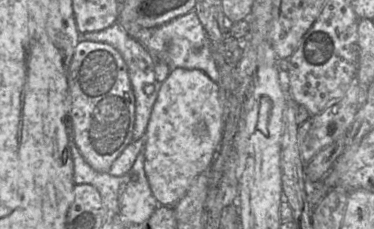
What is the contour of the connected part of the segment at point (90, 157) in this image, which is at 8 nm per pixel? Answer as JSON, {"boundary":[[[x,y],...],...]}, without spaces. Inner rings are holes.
{"boundary":[[[80,40],[75,47],[69,69],[70,134],[85,161],[96,171],[108,173],[115,159],[133,141],[135,124],[135,97],[127,65],[120,52],[104,42]]]}

